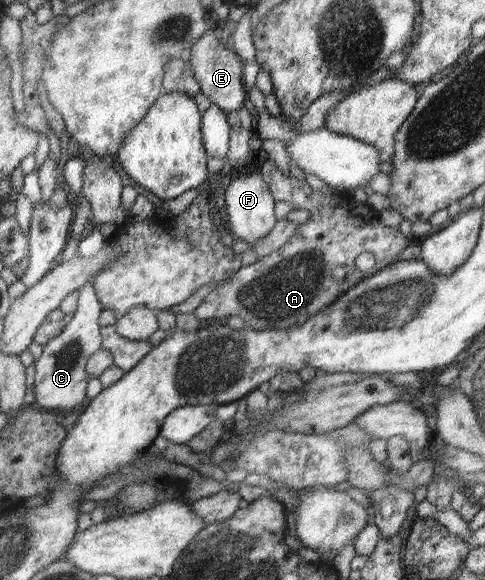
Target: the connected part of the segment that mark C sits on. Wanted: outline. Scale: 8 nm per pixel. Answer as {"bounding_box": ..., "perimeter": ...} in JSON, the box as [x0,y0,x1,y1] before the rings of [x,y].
{"bounding_box":[34,281,104,414],"perimeter":[[[92,281],[80,288],[79,292],[78,306],[71,323],[58,337],[43,346],[42,355],[34,362],[35,408],[67,414],[82,408],[82,402],[86,400],[86,385],[91,379],[87,372],[87,363],[102,349],[103,328],[99,324],[99,318],[104,309],[94,292]]]}

